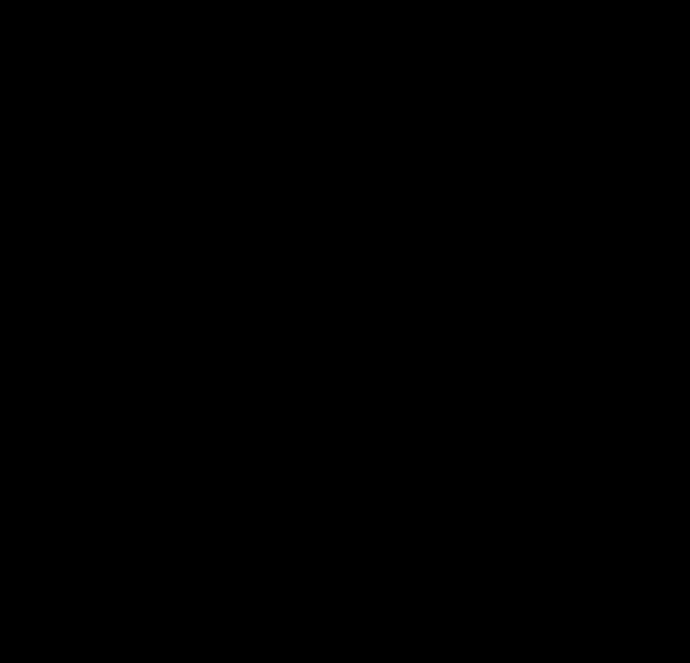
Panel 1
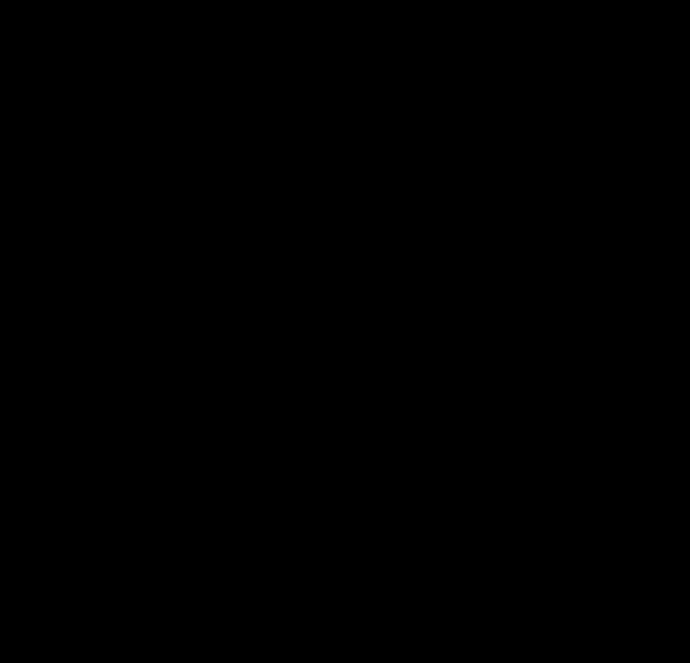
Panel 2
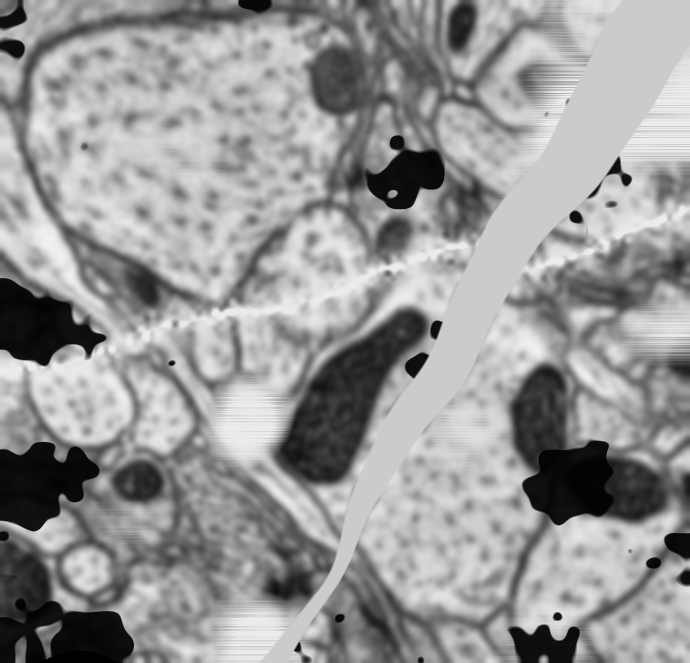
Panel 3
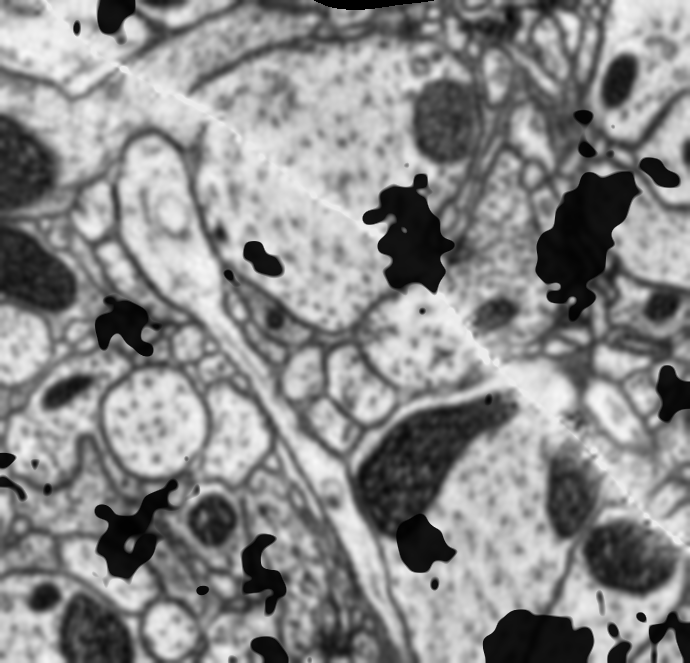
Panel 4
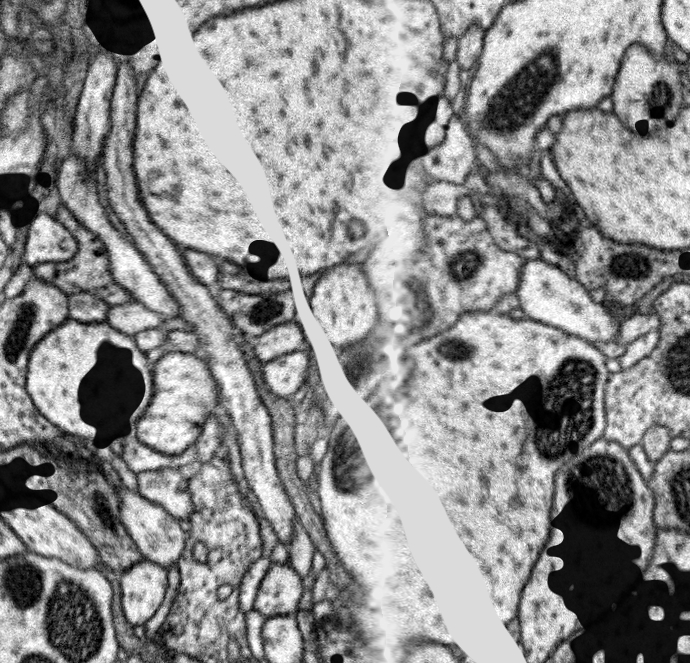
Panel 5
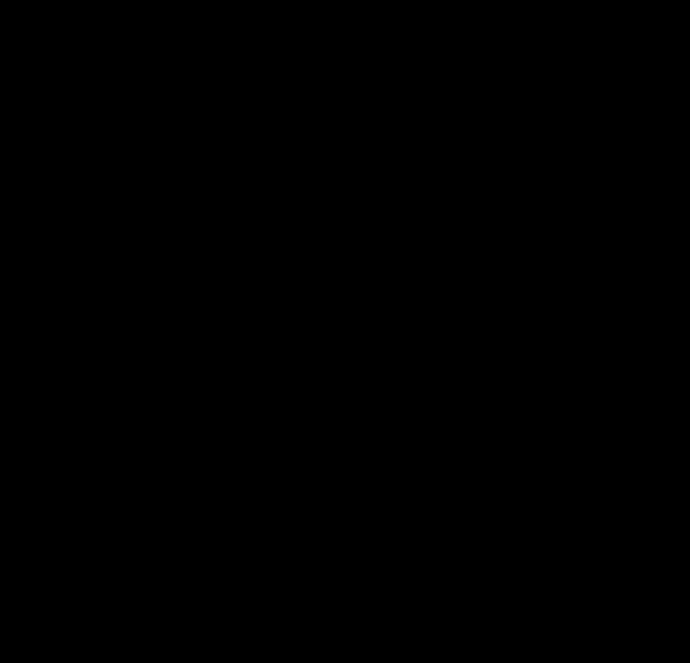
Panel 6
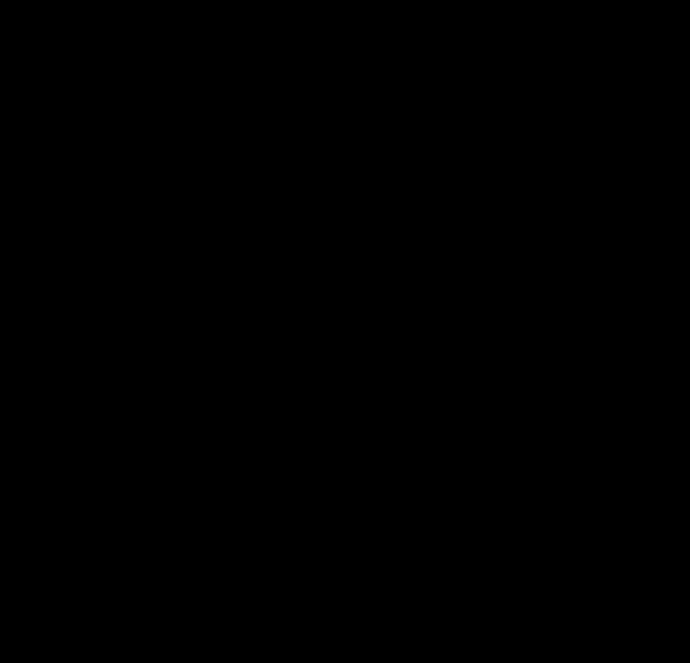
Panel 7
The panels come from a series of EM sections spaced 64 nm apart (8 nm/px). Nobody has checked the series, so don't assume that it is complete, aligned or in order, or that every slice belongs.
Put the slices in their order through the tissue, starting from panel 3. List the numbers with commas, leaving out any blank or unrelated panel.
3, 4, 5

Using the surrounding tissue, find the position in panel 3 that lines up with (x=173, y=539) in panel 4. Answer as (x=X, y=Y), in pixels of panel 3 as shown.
(x=100, y=494)

